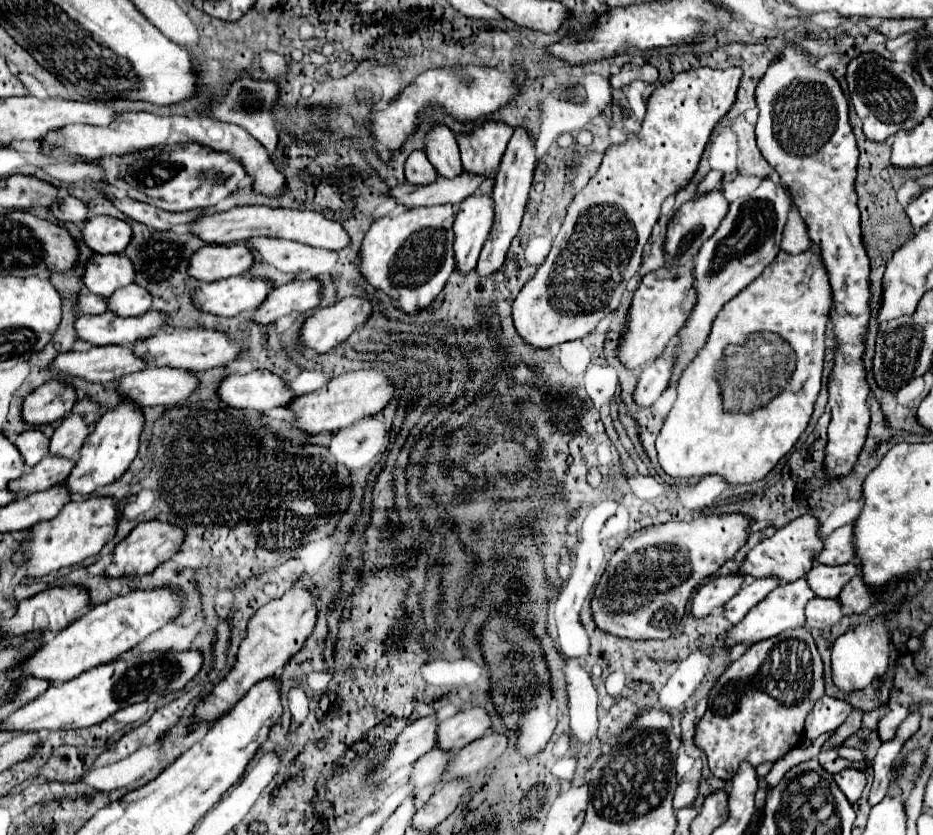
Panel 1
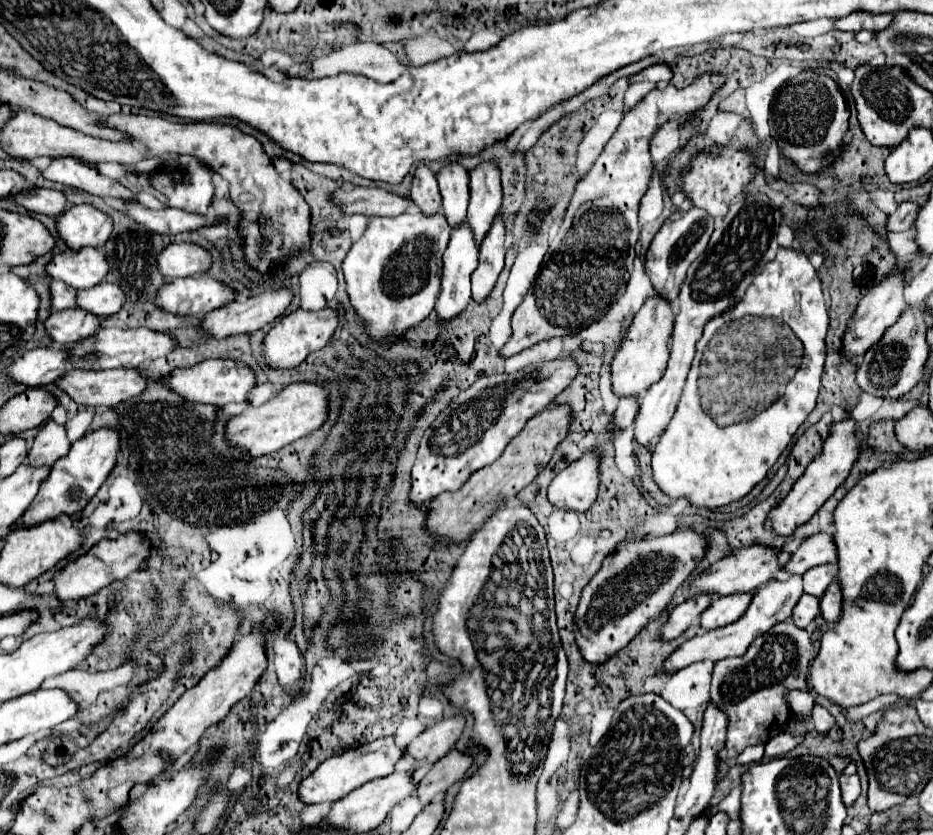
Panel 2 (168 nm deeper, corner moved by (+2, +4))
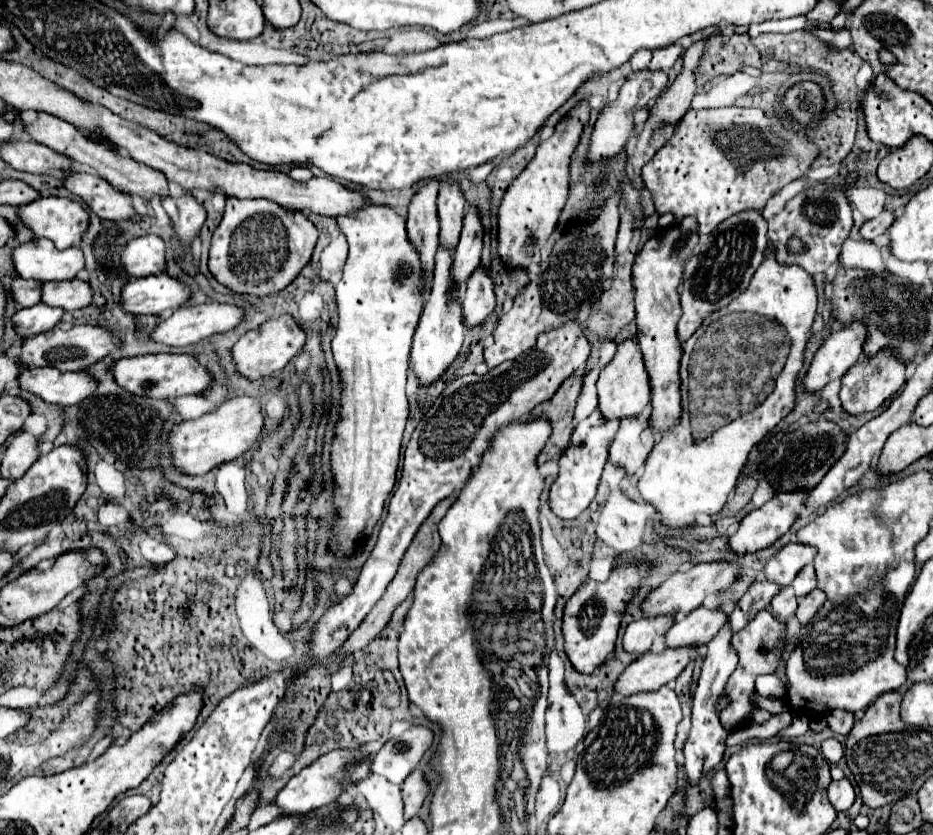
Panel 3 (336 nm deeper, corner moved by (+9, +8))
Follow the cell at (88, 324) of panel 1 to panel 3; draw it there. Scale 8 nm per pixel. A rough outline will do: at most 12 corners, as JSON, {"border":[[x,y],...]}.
{"border":[[46,306],[18,310],[12,326],[20,338],[52,330],[64,310]]}

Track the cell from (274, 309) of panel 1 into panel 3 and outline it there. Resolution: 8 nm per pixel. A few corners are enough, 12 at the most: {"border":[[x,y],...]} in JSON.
{"border":[[206,302],[180,306],[152,340],[188,346],[236,328],[244,310]]}

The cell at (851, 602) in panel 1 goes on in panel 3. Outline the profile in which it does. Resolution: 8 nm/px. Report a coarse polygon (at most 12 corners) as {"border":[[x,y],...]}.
{"border":[[812,590],[800,598],[796,618],[806,624],[818,608],[826,596],[822,590]]}

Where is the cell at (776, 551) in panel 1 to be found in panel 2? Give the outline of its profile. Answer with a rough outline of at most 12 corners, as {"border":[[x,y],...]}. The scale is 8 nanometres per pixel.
{"border":[[745,546],[695,578],[693,592],[765,586],[783,568],[771,546]]}

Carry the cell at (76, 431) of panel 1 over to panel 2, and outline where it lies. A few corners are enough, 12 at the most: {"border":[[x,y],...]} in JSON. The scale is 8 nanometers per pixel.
{"border":[[49,420],[35,436],[29,464],[63,458],[71,448],[65,426]]}

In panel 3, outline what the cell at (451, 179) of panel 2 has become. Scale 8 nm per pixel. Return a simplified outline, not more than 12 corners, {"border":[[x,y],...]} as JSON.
{"border":[[458,184],[438,194],[440,246],[458,246],[466,200]]}

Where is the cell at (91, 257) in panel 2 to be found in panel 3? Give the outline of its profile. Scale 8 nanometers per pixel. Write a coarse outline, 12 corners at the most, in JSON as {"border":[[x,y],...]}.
{"border":[[48,238],[12,250],[20,278],[50,282],[76,278],[80,248],[56,250]]}

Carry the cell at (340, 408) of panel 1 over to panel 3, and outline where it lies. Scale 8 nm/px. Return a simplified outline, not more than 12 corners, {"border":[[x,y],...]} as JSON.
{"border":[[260,400],[174,424],[172,468],[200,476],[256,448]]}

